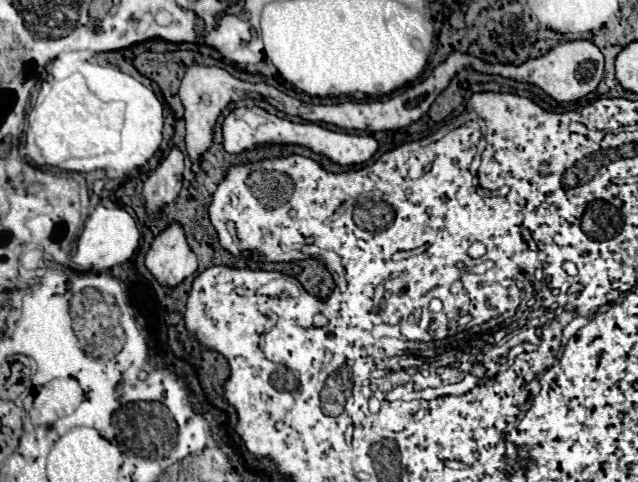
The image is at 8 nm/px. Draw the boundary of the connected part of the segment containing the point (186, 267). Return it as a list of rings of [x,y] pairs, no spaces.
[[[172,221],[160,235],[154,237],[146,253],[146,267],[158,279],[158,283],[174,287],[184,277],[196,273],[198,259],[186,243],[184,229],[178,221]]]

